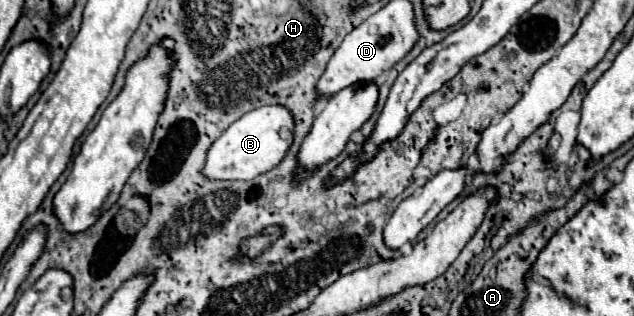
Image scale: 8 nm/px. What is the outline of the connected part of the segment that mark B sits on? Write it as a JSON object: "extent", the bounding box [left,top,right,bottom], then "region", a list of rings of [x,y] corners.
{"extent":[202,106,292,180],"region":[[[262,106],[244,114],[208,148],[202,176],[208,180],[252,180],[272,170],[288,152],[292,144],[292,130],[292,116],[282,106]]]}

